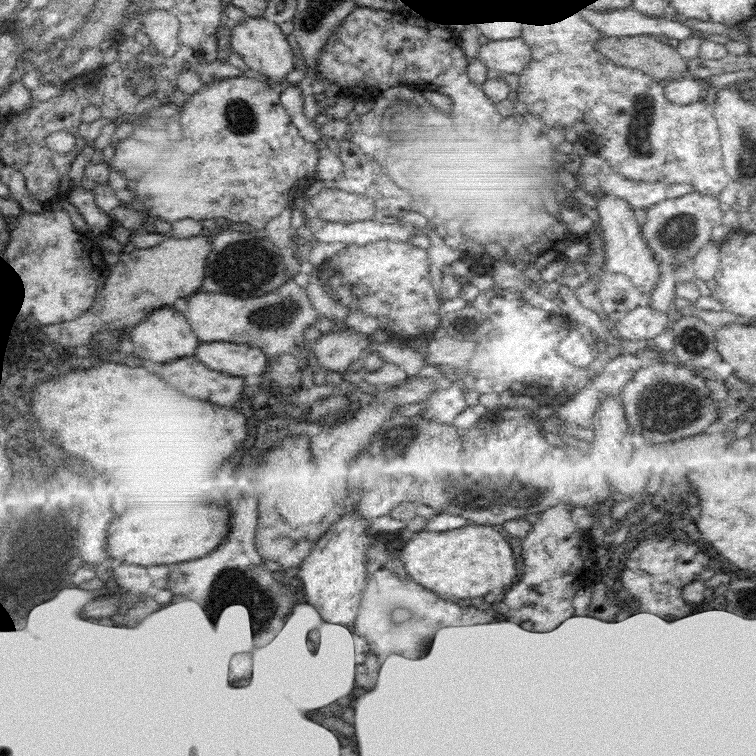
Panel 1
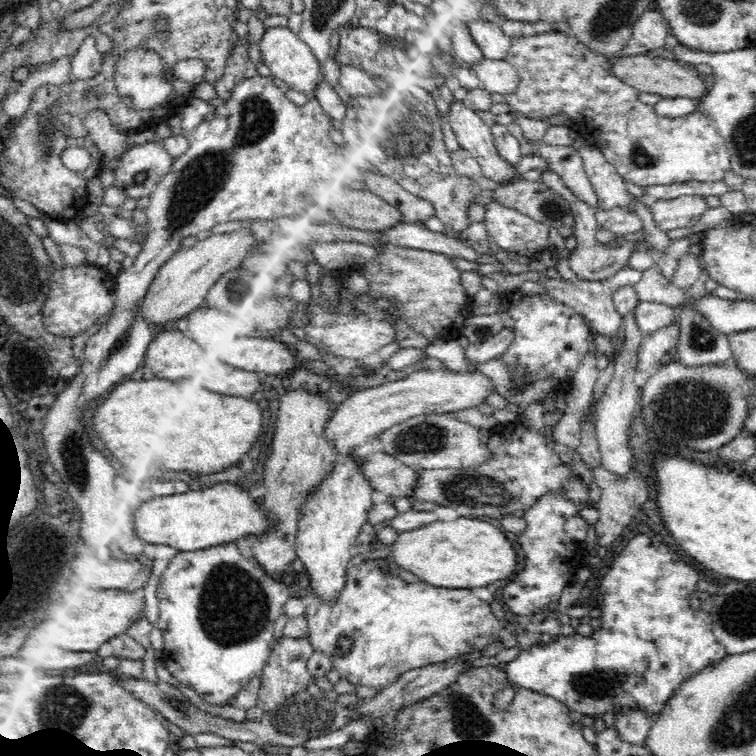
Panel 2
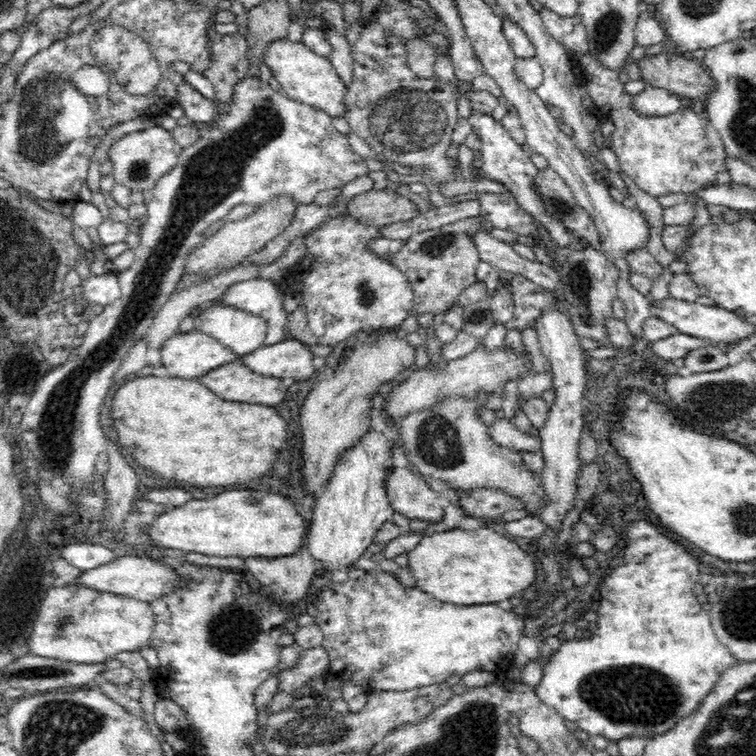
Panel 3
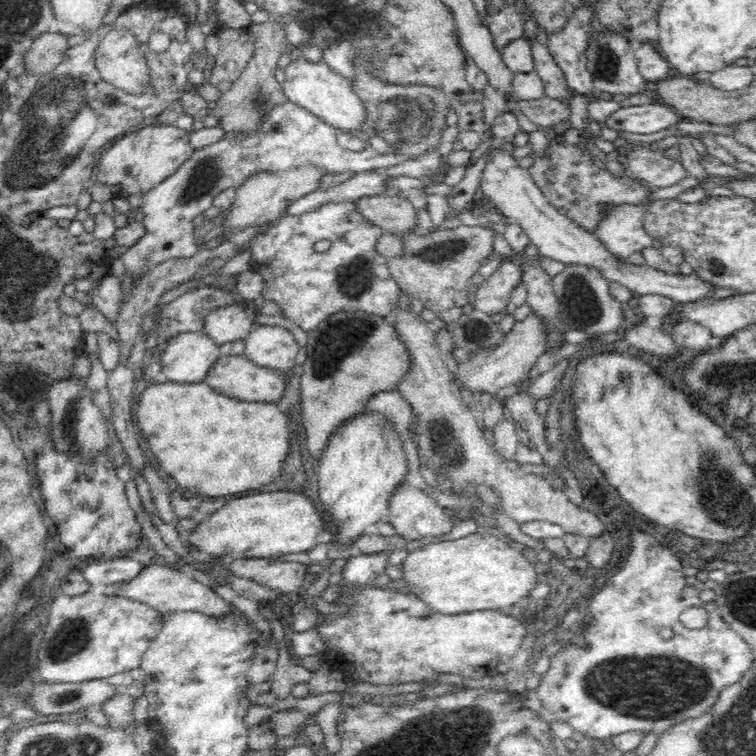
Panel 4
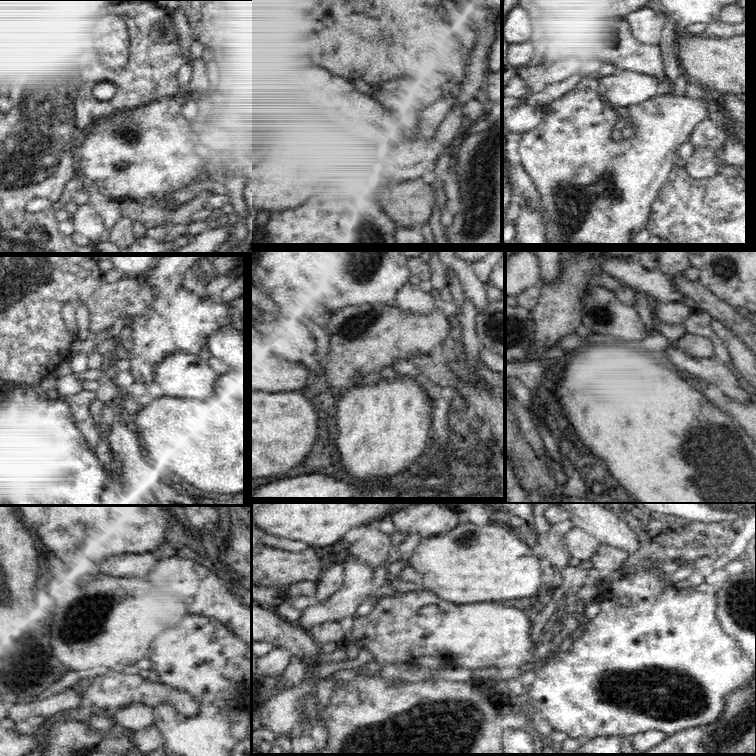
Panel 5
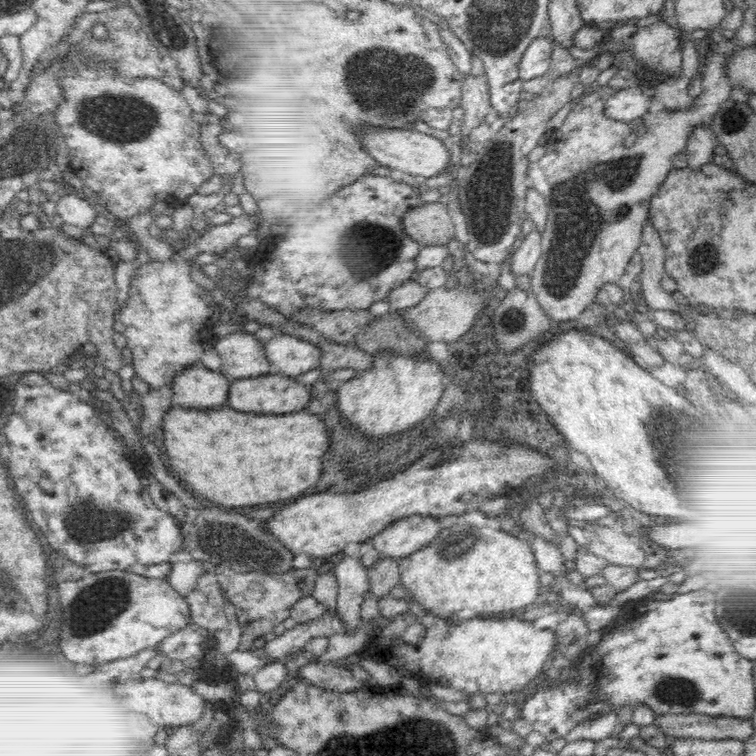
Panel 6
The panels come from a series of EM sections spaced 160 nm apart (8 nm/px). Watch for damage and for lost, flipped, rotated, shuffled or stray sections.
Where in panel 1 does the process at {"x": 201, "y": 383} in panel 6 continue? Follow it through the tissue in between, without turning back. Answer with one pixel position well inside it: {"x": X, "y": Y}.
{"x": 165, "y": 335}

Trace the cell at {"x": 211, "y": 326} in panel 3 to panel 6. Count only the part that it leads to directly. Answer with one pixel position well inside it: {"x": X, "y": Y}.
{"x": 243, "y": 356}

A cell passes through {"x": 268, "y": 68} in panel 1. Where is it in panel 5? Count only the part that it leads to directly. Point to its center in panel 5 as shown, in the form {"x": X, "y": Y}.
{"x": 330, "y": 96}

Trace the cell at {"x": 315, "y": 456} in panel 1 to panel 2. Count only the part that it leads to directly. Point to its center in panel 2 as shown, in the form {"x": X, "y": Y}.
{"x": 437, "y": 392}

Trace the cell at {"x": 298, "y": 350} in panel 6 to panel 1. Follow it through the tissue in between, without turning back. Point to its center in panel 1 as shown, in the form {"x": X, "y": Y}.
{"x": 236, "y": 360}

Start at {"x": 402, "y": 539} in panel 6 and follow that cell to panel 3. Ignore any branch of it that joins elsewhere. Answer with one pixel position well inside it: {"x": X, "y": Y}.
{"x": 411, "y": 496}

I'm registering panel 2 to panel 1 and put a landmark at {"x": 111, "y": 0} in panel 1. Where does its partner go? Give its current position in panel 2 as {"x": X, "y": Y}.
{"x": 116, "y": 8}

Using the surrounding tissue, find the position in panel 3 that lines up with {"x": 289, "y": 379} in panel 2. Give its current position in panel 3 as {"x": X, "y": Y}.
{"x": 303, "y": 385}

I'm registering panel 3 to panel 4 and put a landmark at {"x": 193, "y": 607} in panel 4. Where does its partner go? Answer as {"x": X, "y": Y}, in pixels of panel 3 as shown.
{"x": 199, "y": 603}

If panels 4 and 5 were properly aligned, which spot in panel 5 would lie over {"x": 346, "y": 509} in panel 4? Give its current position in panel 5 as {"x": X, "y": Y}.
{"x": 353, "y": 492}

